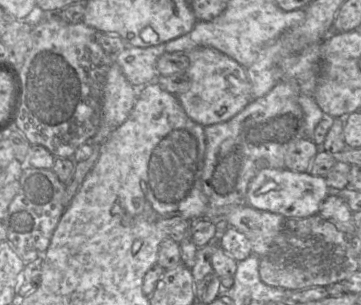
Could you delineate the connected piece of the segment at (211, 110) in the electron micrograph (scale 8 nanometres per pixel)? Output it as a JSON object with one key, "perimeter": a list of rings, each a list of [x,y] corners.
{"perimeter":[[[198,47],[190,51],[188,57],[190,65],[186,74],[190,79],[190,88],[177,97],[193,121],[204,127],[226,122],[253,101],[247,69],[237,61],[212,47]]]}

